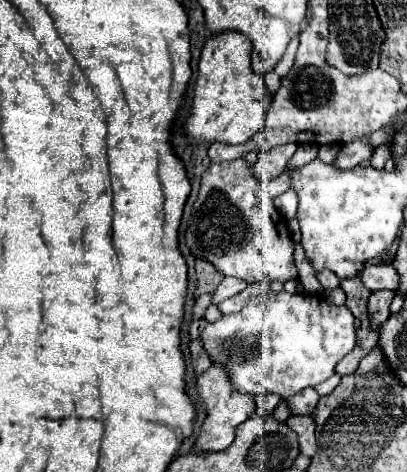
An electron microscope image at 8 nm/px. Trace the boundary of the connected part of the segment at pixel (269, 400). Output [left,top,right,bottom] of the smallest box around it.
[254,393,280,417]

